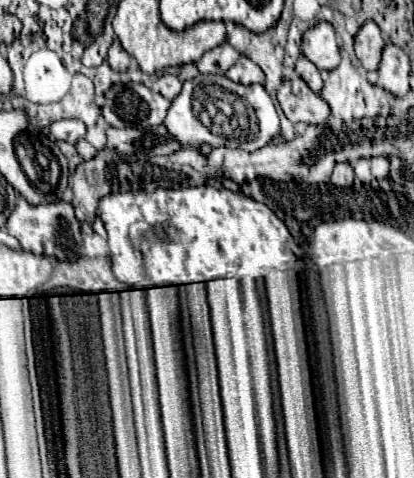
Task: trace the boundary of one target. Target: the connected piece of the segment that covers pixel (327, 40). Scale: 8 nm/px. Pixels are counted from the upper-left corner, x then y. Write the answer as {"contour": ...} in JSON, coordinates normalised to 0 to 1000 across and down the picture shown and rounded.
{"contour":[[[771,46],[732,71],[727,105],[771,146],[804,146],[824,130],[809,63],[790,46]]]}

